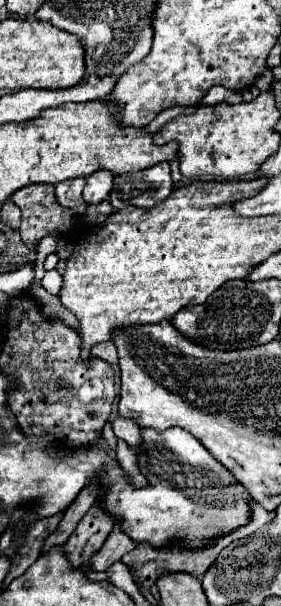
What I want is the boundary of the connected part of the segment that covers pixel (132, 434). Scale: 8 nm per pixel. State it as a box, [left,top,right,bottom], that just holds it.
[113,416,141,450]

